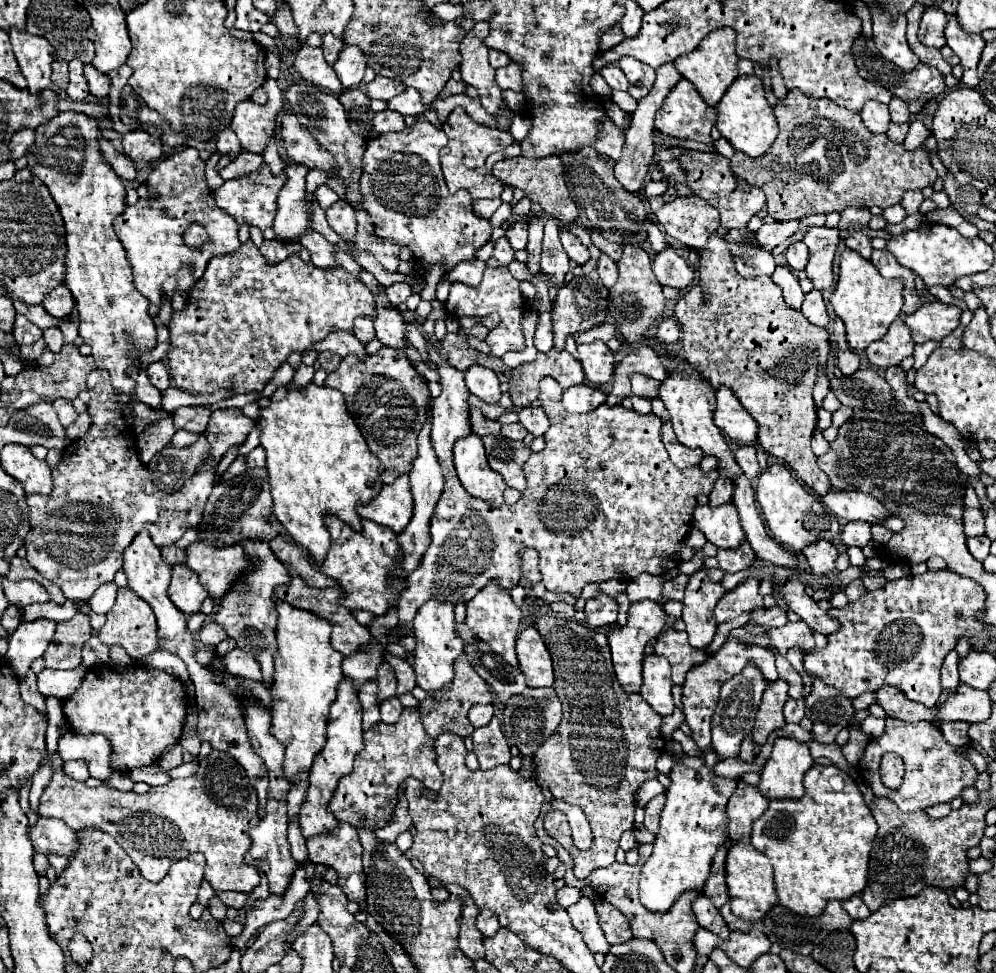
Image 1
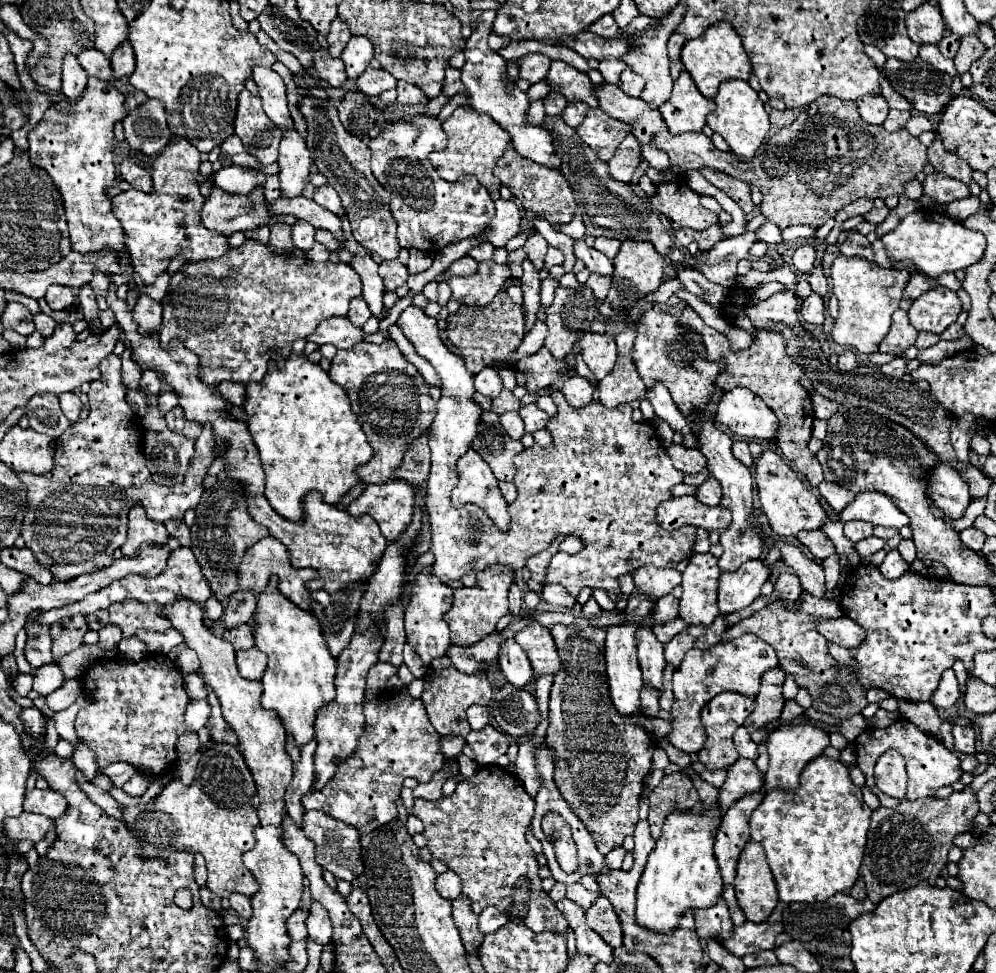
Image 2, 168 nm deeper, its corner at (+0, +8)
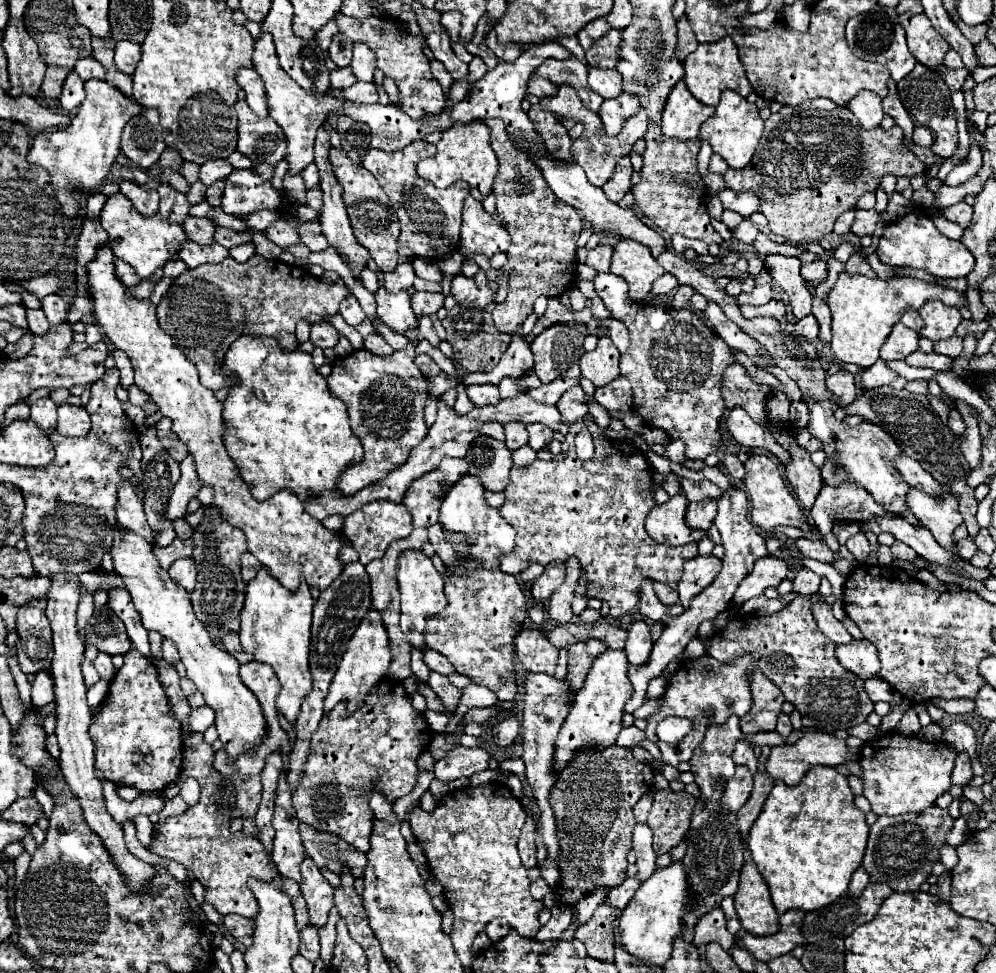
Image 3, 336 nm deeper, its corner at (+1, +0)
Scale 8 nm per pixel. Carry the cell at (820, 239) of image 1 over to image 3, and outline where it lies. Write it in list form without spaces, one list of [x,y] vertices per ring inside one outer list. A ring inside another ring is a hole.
[[[814,296],[814,302],[812,302],[812,314],[816,316],[818,324],[820,324],[820,340],[824,344],[828,344],[832,340],[832,334],[830,334],[830,308],[824,300],[820,300],[818,296]]]

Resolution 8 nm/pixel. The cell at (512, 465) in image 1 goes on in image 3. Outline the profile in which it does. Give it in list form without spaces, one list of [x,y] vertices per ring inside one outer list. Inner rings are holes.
[[[480,434],[472,440],[466,460],[470,464],[468,472],[478,476],[484,488],[492,492],[502,492],[506,488],[512,468],[512,450],[508,450],[504,442]]]

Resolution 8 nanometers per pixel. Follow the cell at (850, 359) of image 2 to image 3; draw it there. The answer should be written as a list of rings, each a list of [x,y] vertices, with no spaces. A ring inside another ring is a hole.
[[[838,370],[834,376],[828,376],[826,386],[840,398],[840,404],[850,404],[856,398],[854,376],[848,370]]]

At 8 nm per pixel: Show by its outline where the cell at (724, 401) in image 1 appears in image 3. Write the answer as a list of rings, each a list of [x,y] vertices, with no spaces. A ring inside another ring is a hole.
[[[736,406],[730,410],[730,416],[726,420],[726,426],[728,426],[728,432],[730,436],[742,444],[742,446],[760,446],[760,448],[766,448],[768,452],[772,452],[782,464],[788,462],[788,452],[774,440],[774,436],[762,426],[762,424],[756,424],[748,412],[742,408],[742,406]]]

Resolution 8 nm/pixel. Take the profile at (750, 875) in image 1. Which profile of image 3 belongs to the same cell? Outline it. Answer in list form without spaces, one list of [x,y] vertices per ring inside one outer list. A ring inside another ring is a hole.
[[[746,860],[740,870],[740,886],[734,896],[734,906],[746,932],[768,936],[778,930],[778,912],[770,900],[768,884],[754,860]]]

